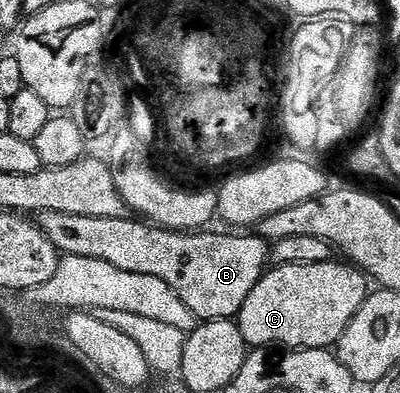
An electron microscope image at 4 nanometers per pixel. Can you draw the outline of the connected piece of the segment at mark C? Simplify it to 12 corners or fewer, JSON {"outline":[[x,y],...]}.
{"outline":[[332,258],[264,272],[248,345],[338,345],[369,280]]}

